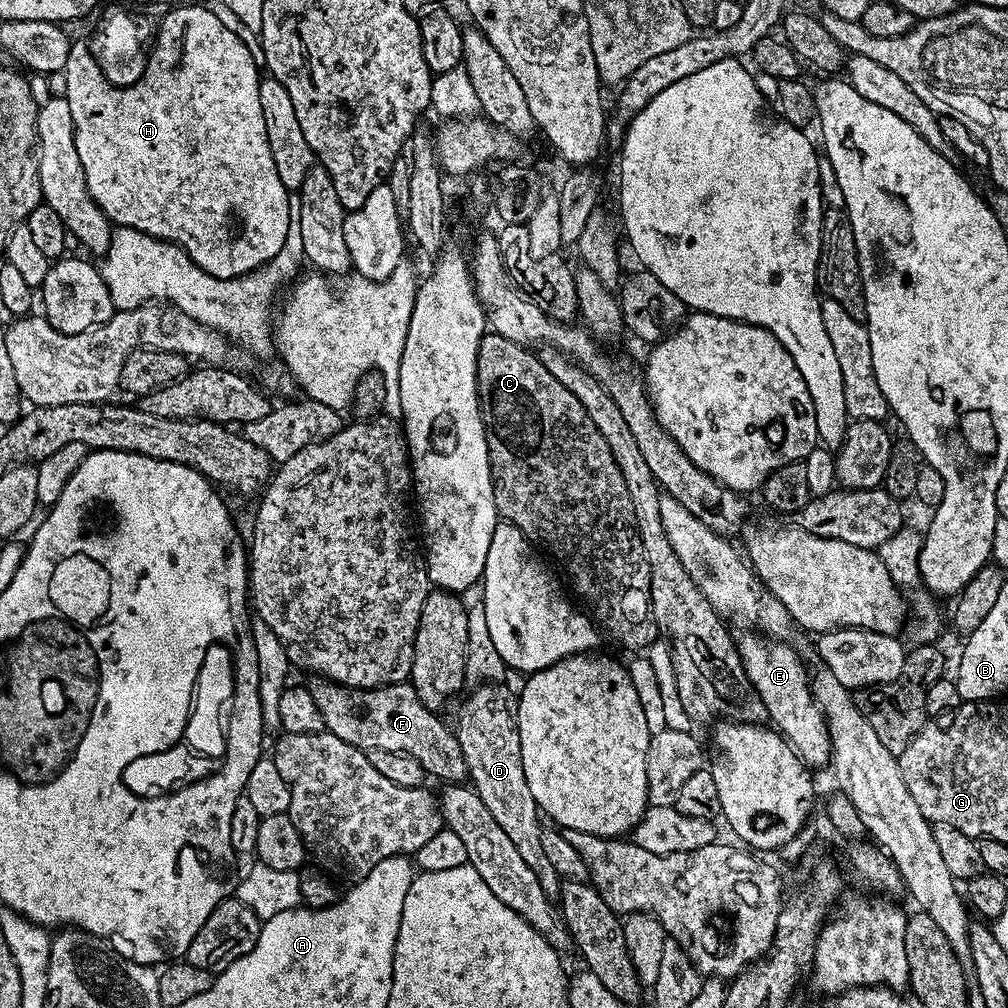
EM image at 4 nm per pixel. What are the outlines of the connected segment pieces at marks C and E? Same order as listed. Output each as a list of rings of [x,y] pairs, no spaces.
[[[485,334],[478,346],[478,362],[476,363],[476,385],[480,395],[480,413],[484,416],[484,426],[488,430],[488,461],[492,467],[492,485],[494,486],[494,498],[496,499],[496,514],[501,521],[518,526],[526,539],[532,541],[537,549],[549,552],[560,560],[565,560],[564,572],[572,583],[572,588],[584,599],[583,607],[590,613],[593,621],[601,629],[608,628],[608,636],[616,644],[624,648],[647,649],[649,645],[658,640],[658,629],[655,620],[652,619],[652,599],[650,598],[650,566],[644,557],[640,535],[636,532],[636,515],[630,498],[630,490],[626,490],[626,478],[622,478],[622,470],[618,462],[614,462],[614,454],[610,454],[610,446],[606,438],[590,422],[582,402],[542,366],[542,362],[536,357],[535,351],[529,350],[522,344],[515,344],[513,340],[507,340],[495,334]]]
[[[758,634],[751,635],[739,637],[737,648],[747,677],[767,708],[769,721],[792,745],[805,765],[814,770],[827,767],[832,759],[832,743],[824,712],[813,698],[809,671],[805,670],[799,656],[788,648],[789,645],[768,641]]]

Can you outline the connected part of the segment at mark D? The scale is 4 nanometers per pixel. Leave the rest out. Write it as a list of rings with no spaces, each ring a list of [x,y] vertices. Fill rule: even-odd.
[[[484,682],[477,685],[478,688],[462,704],[456,733],[463,757],[466,758],[472,786],[482,802],[489,807],[495,822],[517,847],[526,866],[534,871],[542,890],[554,900],[560,895],[562,878],[543,853],[540,836],[542,826],[537,822],[540,812],[522,768],[522,748],[517,722],[519,697],[506,685],[504,682]]]

